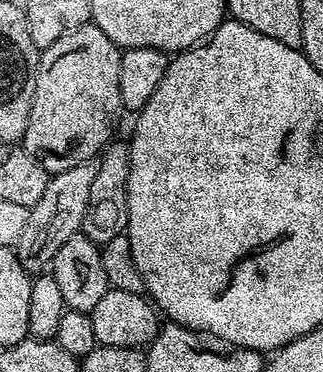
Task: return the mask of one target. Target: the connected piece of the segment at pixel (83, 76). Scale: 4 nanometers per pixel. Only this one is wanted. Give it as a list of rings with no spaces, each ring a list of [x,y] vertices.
[[[94,25],[74,29],[39,52],[34,101],[22,147],[48,172],[74,169],[74,165],[95,160],[113,138],[116,118],[122,115],[118,93],[120,53],[121,48]]]

